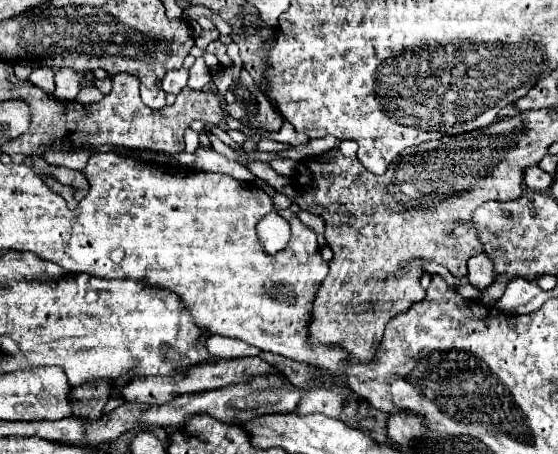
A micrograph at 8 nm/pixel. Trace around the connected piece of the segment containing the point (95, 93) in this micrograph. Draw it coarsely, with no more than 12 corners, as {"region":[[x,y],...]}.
{"region":[[84,87],[78,93],[76,101],[96,103],[104,95],[98,91],[98,87]]}

